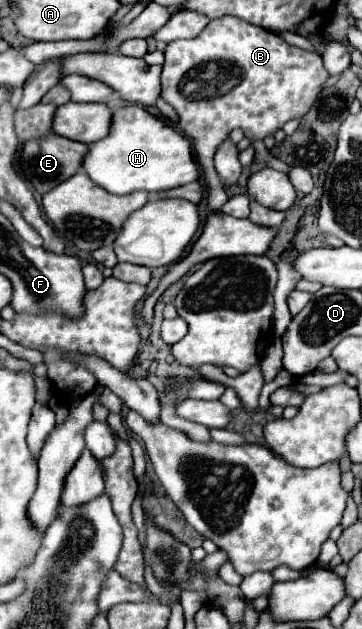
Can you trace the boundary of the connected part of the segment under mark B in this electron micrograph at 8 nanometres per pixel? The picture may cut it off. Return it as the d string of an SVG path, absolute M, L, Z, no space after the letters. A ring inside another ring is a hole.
M237 16L211 20L197 38L169 42L163 54L165 54L165 62L161 72L161 98L177 110L181 118L179 128L185 132L189 140L193 140L197 164L207 191L208 209L220 210L228 200L228 195L214 168L213 154L217 146L235 128L243 128L245 138L255 142L275 134L279 128L283 128L285 122L303 118L317 100L319 92L323 90L325 84L323 60L317 52L305 52L297 46L291 46L279 34L267 32Z

